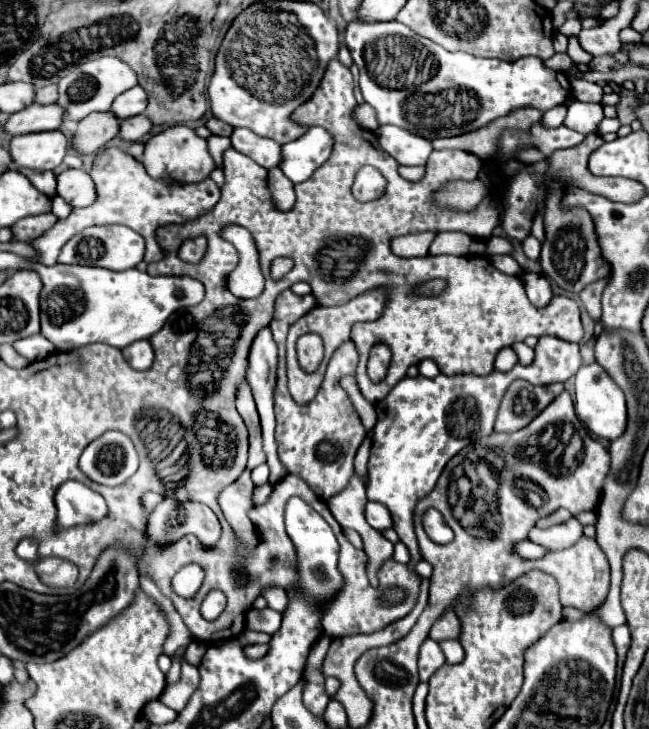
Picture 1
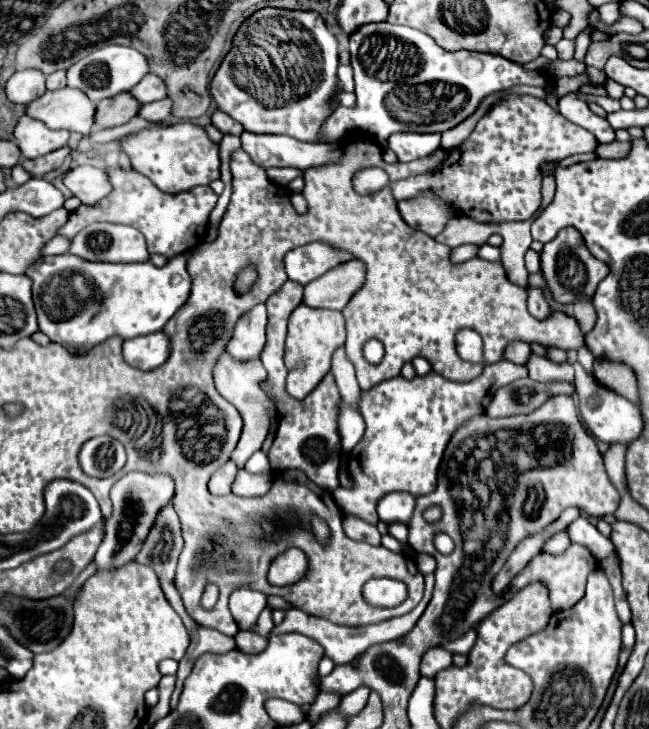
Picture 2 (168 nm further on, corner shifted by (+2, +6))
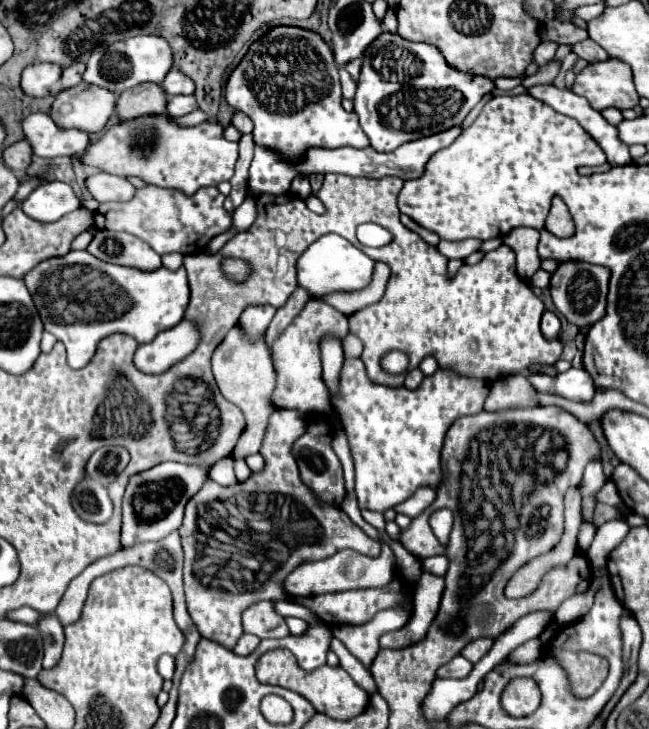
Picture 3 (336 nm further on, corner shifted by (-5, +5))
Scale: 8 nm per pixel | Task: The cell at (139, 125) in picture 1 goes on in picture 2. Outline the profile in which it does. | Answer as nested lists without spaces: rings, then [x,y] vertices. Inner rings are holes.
[[[164,98],[164,100],[158,100],[158,102],[144,104],[140,108],[138,116],[148,120],[148,122],[162,122],[162,120],[170,118],[170,108],[172,108],[172,102],[168,102],[168,98]]]

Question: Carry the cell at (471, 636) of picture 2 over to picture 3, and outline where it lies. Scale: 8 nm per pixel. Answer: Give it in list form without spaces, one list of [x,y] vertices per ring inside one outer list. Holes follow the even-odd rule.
[[[475,639],[475,641],[471,641],[471,643],[461,651],[461,655],[463,655],[467,661],[477,663],[477,661],[491,649],[491,645],[493,645],[493,639]]]

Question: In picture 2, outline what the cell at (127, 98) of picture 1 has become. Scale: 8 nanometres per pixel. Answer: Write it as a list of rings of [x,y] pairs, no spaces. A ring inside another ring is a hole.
[[[146,74],[132,90],[130,94],[142,102],[142,104],[148,104],[148,102],[156,102],[156,100],[162,100],[166,98],[166,90],[164,90],[164,82],[160,82],[160,78],[156,78],[154,74]]]

